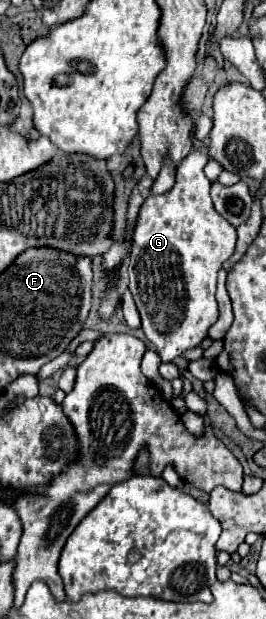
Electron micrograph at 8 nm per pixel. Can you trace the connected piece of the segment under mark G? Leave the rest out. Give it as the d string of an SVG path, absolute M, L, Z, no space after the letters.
M190 152L178 172L176 184L170 192L162 196L150 196L136 218L130 250L130 292L142 316L142 330L146 338L156 346L162 362L172 362L186 350L198 346L206 336L208 328L218 320L218 302L216 302L216 282L222 264L234 254L236 248L236 228L216 214L210 198L210 180L204 178L204 166L208 156L202 152Z

